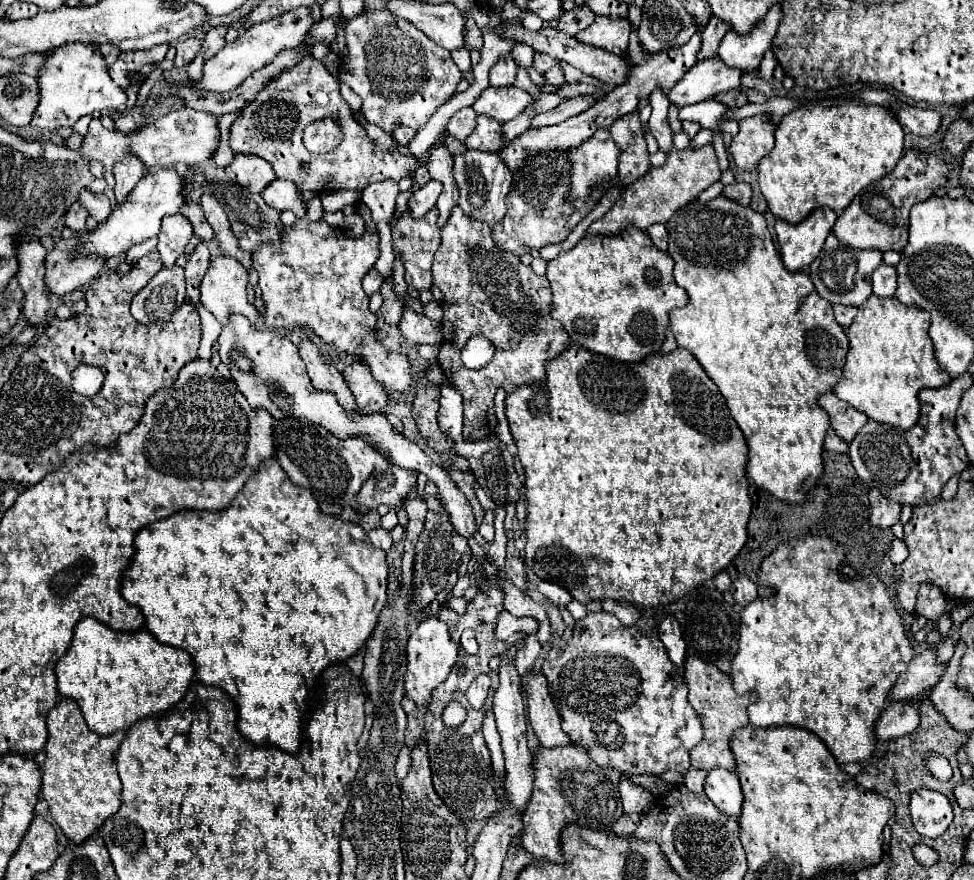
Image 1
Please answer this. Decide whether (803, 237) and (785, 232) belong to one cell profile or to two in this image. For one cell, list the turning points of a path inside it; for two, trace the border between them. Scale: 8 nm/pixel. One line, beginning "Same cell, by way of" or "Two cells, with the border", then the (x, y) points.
Same cell, by way of (794, 234)

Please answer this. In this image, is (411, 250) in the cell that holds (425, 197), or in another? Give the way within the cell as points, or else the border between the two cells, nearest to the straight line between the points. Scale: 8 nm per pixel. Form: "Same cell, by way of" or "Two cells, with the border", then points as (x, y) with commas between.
Two cells, with the border (407, 211), (412, 215), (412, 218), (422, 218), (422, 216), (426, 216), (426, 214), (430, 212), (430, 210), (433, 210), (436, 207)

